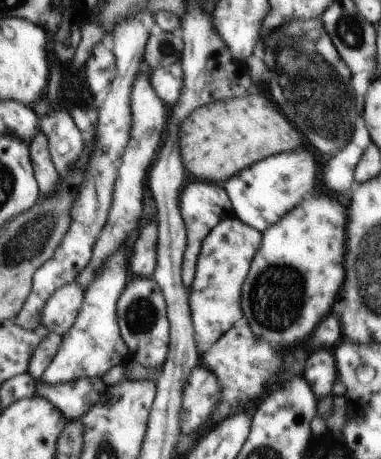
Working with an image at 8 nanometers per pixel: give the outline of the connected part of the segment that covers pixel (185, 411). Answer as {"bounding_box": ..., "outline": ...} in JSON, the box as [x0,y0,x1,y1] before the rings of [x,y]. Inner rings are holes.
{"bounding_box":[181,364,222,436],"outline":[[[203,364],[195,367],[185,385],[182,400],[182,413],[181,413],[181,430],[185,436],[195,433],[215,412],[222,400],[222,386],[216,379],[216,376]]]}

